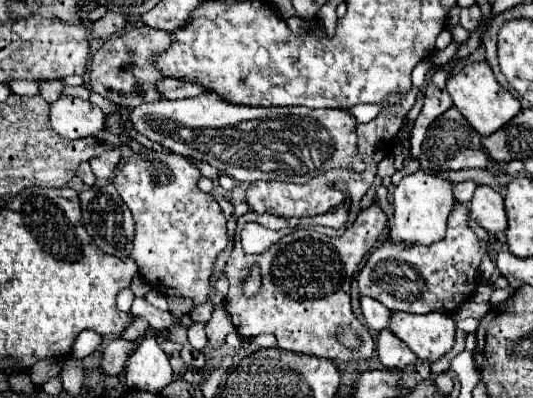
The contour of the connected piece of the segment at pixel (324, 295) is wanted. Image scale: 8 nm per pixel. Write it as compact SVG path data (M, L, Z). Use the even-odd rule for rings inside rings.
M373 204L369 210L363 210L357 220L343 232L343 236L339 238L329 238L323 234L317 234L313 230L295 230L291 234L287 234L285 238L281 238L275 246L271 246L267 252L263 254L247 254L241 248L241 228L235 230L235 246L233 252L229 256L229 262L225 266L227 278L231 282L227 296L225 296L225 310L233 320L233 326L237 330L239 336L243 338L253 338L259 334L273 334L279 340L279 348L287 348L287 350L295 350L295 352L303 352L303 354L313 354L319 358L329 358L329 360L341 360L341 362L357 362L357 360L367 360L373 356L375 352L375 340L369 332L367 326L363 326L353 310L351 310L351 280L353 274L359 266L359 262L363 260L363 256L375 246L375 242L379 240L379 236L385 230L387 224L387 214ZM253 264L259 264L259 272L261 272L261 288L257 290L257 294L253 296L245 296L241 292L241 282L247 278L249 268ZM337 324L349 324L351 328L355 328L363 340L359 352L351 352L347 348L343 348L337 338L335 338L335 328Z

